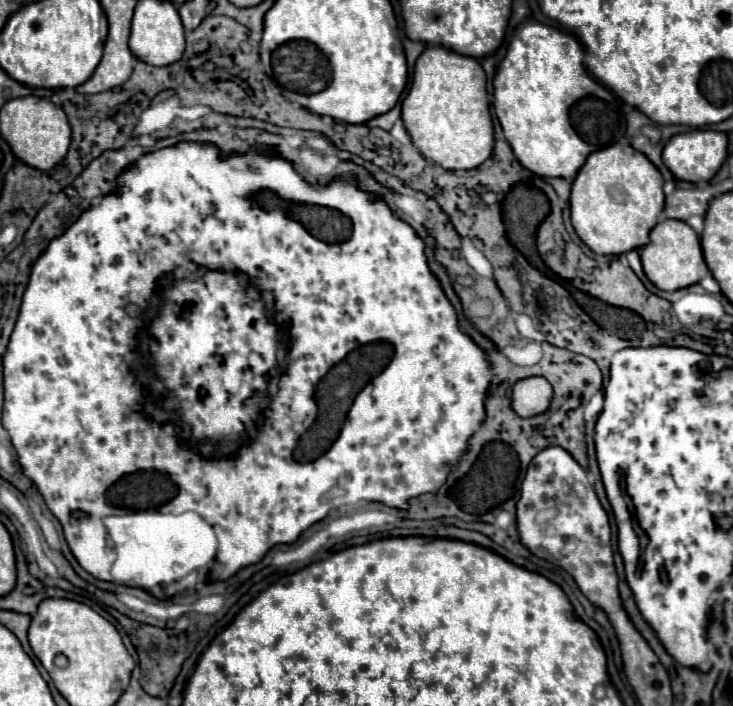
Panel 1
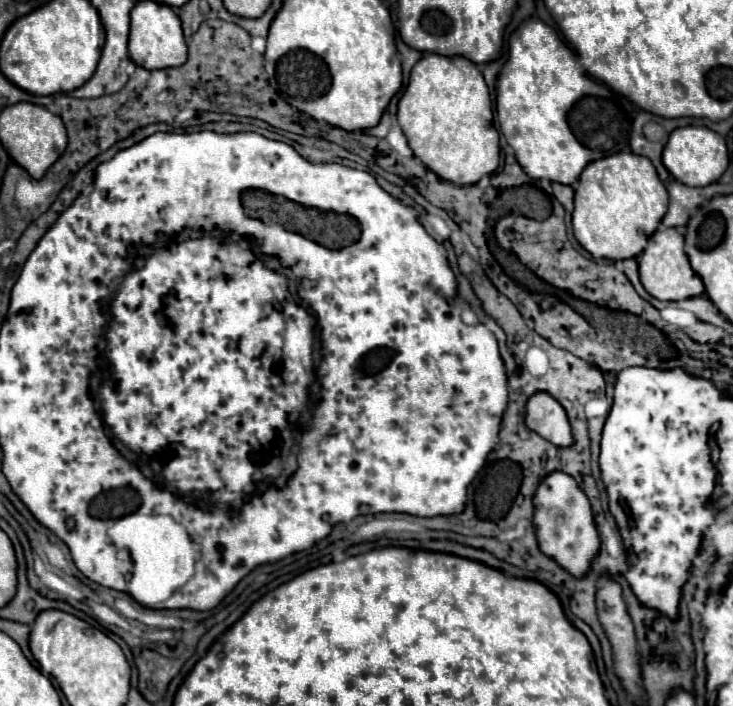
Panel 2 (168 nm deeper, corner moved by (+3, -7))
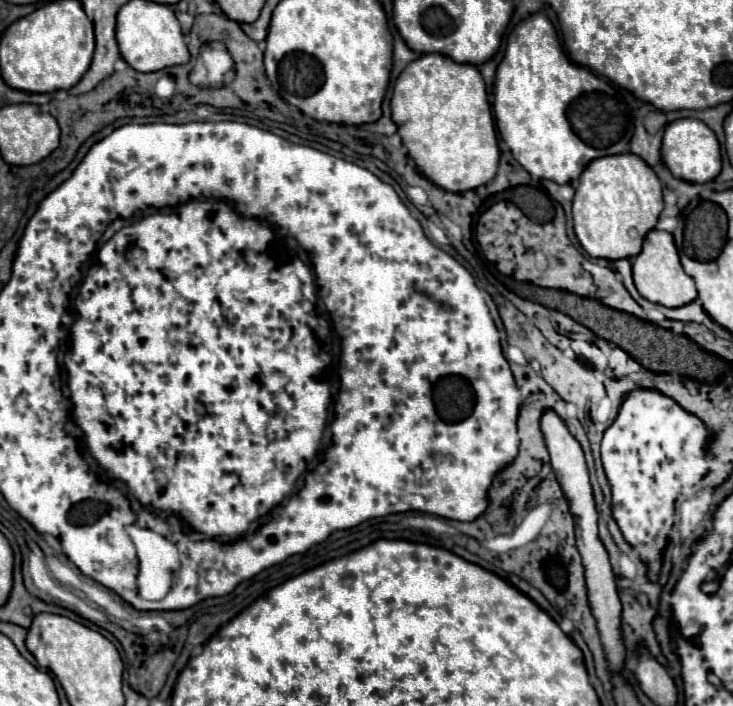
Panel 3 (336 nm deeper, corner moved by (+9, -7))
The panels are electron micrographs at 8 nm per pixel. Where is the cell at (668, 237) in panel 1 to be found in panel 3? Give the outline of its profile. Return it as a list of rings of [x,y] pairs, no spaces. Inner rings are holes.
[[[651,230],[645,236],[643,250],[639,252],[639,256],[633,258],[633,280],[643,298],[647,298],[649,302],[667,306],[667,308],[685,306],[685,302],[693,302],[697,298],[695,282],[693,282],[693,278],[689,278],[685,274],[685,270],[679,262],[679,254],[677,254],[673,236],[669,232]]]

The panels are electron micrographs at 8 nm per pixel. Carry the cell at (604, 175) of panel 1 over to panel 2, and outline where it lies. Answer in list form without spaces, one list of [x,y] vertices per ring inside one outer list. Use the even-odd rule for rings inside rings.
[[[619,152],[601,160],[591,162],[583,174],[579,176],[575,188],[575,210],[573,210],[573,234],[577,242],[593,256],[593,258],[609,258],[609,260],[627,260],[635,258],[645,250],[647,238],[657,230],[661,218],[667,212],[667,190],[661,184],[653,164],[645,156],[637,156],[631,152]]]

